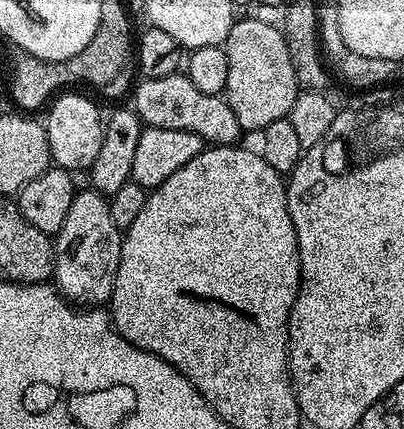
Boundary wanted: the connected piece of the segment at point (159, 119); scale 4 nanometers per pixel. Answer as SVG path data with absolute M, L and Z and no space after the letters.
M183 73L139 81L135 87L133 110L139 122L148 127L197 133L211 145L235 145L240 142L241 128L226 98L201 93L201 89L197 89L197 85L193 85L193 81L189 81Z

